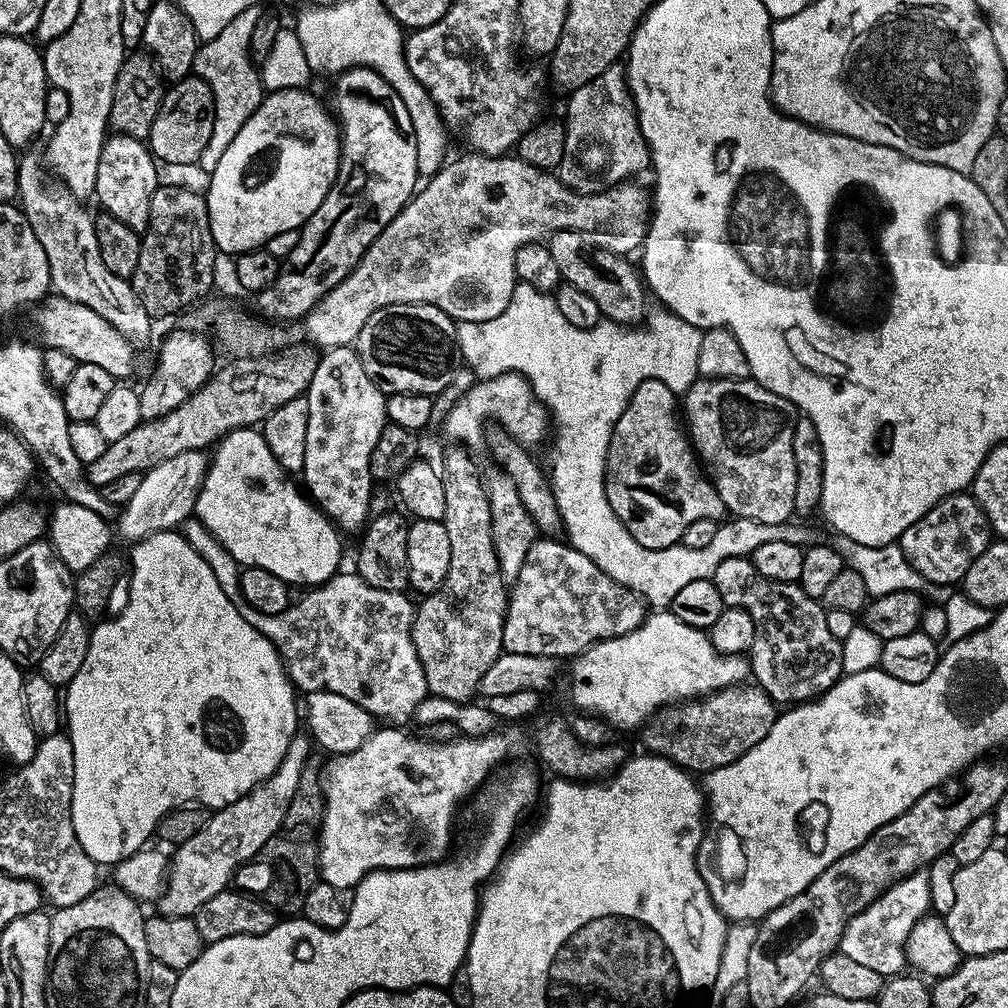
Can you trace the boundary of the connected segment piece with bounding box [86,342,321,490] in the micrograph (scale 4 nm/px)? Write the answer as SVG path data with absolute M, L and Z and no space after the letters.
M307 342L300 344L286 349L284 353L273 351L266 356L236 358L228 362L232 364L226 365L224 369L221 367L213 371L210 379L198 391L191 392L186 402L182 402L182 406L174 406L174 410L170 410L170 414L162 418L141 420L138 426L134 426L134 430L130 430L130 434L110 440L106 450L102 450L102 458L97 458L86 466L89 483L102 490L110 482L114 482L114 478L122 478L122 474L149 472L154 466L158 466L158 462L166 462L166 458L174 458L187 452L199 452L215 445L221 436L236 428L263 425L266 417L274 414L278 406L286 406L286 402L305 395L310 386L310 378L314 378L314 370L318 370L321 353Z

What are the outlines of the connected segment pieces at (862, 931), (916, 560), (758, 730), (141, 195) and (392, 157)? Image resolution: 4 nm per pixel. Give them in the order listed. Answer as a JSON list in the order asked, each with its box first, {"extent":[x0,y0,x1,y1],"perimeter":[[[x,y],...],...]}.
[{"extent":[839,870,931,977],"perimeter":[[[924,870],[914,872],[897,884],[891,884],[878,899],[849,918],[844,925],[839,951],[854,962],[877,971],[882,977],[899,975],[907,965],[905,946],[910,938],[910,930],[914,930],[923,916],[929,915],[931,907],[928,873]]]},{"extent":[898,491,994,585],"perimeter":[[[967,491],[955,492],[953,496],[942,498],[929,512],[922,514],[910,530],[906,530],[898,541],[906,562],[935,584],[959,585],[964,579],[966,570],[993,543],[994,533],[988,527],[988,519],[978,506],[978,502]]]},{"extent":[640,684,777,774],"perimeter":[[[743,684],[680,705],[667,705],[643,725],[640,734],[647,753],[665,756],[689,773],[707,774],[736,761],[746,750],[766,738],[777,715],[775,701],[757,685]]]},{"extent":[94,134,160,233],"perimeter":[[[112,134],[105,139],[102,146],[102,158],[98,158],[98,182],[94,193],[95,199],[100,199],[100,204],[107,215],[118,218],[118,222],[124,222],[130,230],[144,233],[150,222],[150,198],[158,195],[156,187],[160,184],[160,176],[156,173],[157,161],[148,150],[147,143],[138,138],[130,138],[119,134]]]},{"extent":[255,68,421,322],"perimeter":[[[351,68],[349,72],[341,72],[335,77],[334,84],[336,93],[330,99],[330,108],[340,125],[340,169],[336,175],[336,185],[326,194],[322,206],[318,206],[318,210],[314,210],[312,217],[299,229],[298,246],[283,257],[276,281],[255,293],[255,311],[268,322],[299,321],[307,316],[325,294],[334,290],[334,286],[338,286],[338,282],[345,280],[354,266],[358,266],[374,238],[378,238],[378,234],[382,234],[382,230],[386,230],[392,219],[407,206],[417,191],[416,180],[421,179],[410,110],[406,110],[406,102],[398,98],[394,86],[369,68]]]}]

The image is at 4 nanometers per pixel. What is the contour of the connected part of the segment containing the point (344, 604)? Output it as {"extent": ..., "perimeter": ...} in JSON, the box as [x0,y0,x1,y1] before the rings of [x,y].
{"extent":[182,518,429,726],"perimeter":[[[189,518],[182,525],[182,535],[188,539],[190,546],[198,550],[200,557],[214,570],[214,578],[218,578],[218,586],[236,604],[237,610],[257,628],[274,645],[284,661],[284,670],[288,679],[301,693],[314,691],[330,691],[342,694],[362,706],[363,710],[380,722],[392,726],[407,725],[413,719],[415,708],[423,699],[429,696],[426,674],[422,670],[422,662],[418,650],[412,641],[412,621],[416,617],[416,608],[411,595],[394,590],[378,590],[378,586],[370,586],[370,582],[357,576],[355,571],[341,570],[324,584],[315,585],[304,597],[297,599],[282,614],[262,614],[250,606],[240,593],[241,565],[222,547],[217,540],[202,526],[200,521]]]}

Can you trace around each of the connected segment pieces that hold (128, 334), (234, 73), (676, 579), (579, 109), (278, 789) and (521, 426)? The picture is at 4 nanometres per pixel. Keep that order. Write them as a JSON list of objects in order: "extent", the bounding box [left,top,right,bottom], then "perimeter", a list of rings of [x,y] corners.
[{"extent":[16,156,153,342],"perimeter":[[[36,156],[19,157],[16,170],[16,181],[20,187],[18,204],[30,222],[30,230],[34,230],[38,242],[42,242],[42,250],[46,250],[46,262],[50,262],[51,291],[62,298],[70,298],[70,302],[90,306],[90,310],[102,314],[102,318],[106,318],[106,322],[110,322],[110,326],[114,326],[114,330],[126,339],[133,342],[146,339],[152,332],[153,317],[149,316],[146,306],[138,302],[138,294],[134,294],[131,283],[118,278],[118,274],[112,273],[106,262],[102,262],[93,213],[88,213],[77,196],[63,184],[48,184],[48,180],[50,176],[41,157],[40,160]]]},{"extent":[192,7,266,174],"perimeter":[[[259,7],[247,8],[238,14],[238,18],[225,26],[214,38],[203,41],[197,47],[196,57],[192,63],[192,72],[200,76],[210,86],[214,94],[214,131],[210,134],[210,142],[206,142],[206,150],[202,150],[199,171],[211,174],[214,166],[218,166],[226,146],[234,142],[238,130],[246,126],[246,118],[258,110],[260,101],[266,95],[266,84],[260,81],[261,70],[254,63],[251,54],[250,38],[254,26],[259,25],[262,12]]]},{"extent":[556,485,818,602],"perimeter":[[[605,485],[596,488],[596,502],[584,504],[582,498],[564,498],[564,496],[559,496],[556,502],[561,517],[566,518],[567,543],[589,556],[603,572],[614,578],[614,582],[626,586],[645,602],[651,601],[651,596],[671,598],[689,582],[711,580],[712,572],[718,570],[718,562],[726,562],[726,558],[739,556],[751,557],[752,552],[758,550],[758,546],[762,546],[762,542],[794,542],[801,546],[811,546],[818,540],[815,530],[807,528],[804,524],[796,524],[797,522],[763,524],[737,516],[719,525],[710,548],[702,546],[694,550],[685,548],[679,543],[666,546],[662,550],[650,550],[634,542],[634,534],[630,534],[630,530],[626,530],[618,514],[614,514],[614,506],[610,506],[606,498]]]},{"extent":[558,66,650,194],"perimeter":[[[620,66],[607,68],[598,78],[578,86],[567,97],[568,120],[563,121],[566,146],[558,169],[560,181],[582,194],[604,192],[615,184],[631,181],[635,172],[650,164],[648,144],[638,126],[628,78]]]},{"extent":[158,734,313,917],"perimeter":[[[298,734],[290,746],[286,746],[286,758],[282,758],[278,770],[274,770],[270,778],[254,786],[254,790],[238,798],[238,802],[215,809],[209,815],[208,825],[198,830],[194,838],[179,845],[173,851],[176,853],[171,853],[168,879],[164,881],[164,890],[158,901],[159,915],[195,917],[202,902],[210,902],[214,894],[225,891],[233,883],[236,871],[266,845],[273,843],[275,836],[272,835],[283,829],[286,810],[290,810],[290,798],[294,798],[294,790],[298,790],[312,748],[313,741],[307,735]]]},{"extent":[444,372,550,446],"perimeter":[[[507,372],[501,376],[492,376],[489,380],[476,382],[452,404],[452,409],[444,416],[444,432],[452,442],[468,442],[475,436],[483,437],[484,423],[493,420],[508,435],[513,436],[524,446],[536,444],[550,432],[550,413],[544,406],[543,399],[534,394],[530,382],[516,372]]]}]

